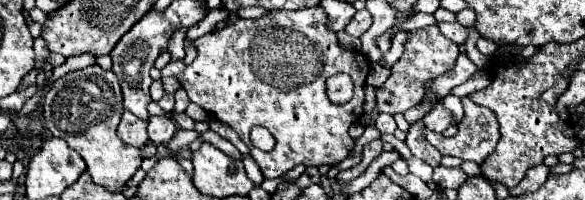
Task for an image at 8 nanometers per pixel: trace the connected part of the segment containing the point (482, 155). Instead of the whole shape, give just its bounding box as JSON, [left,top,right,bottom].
[425,97,499,163]

